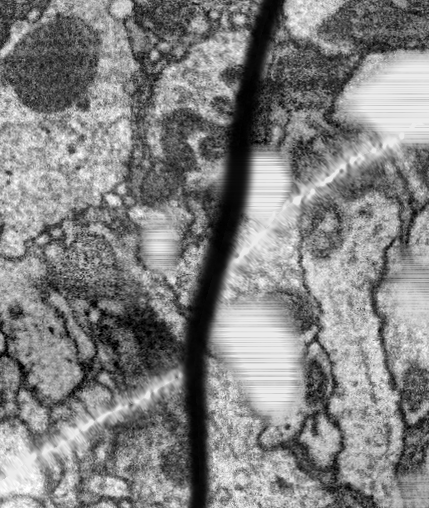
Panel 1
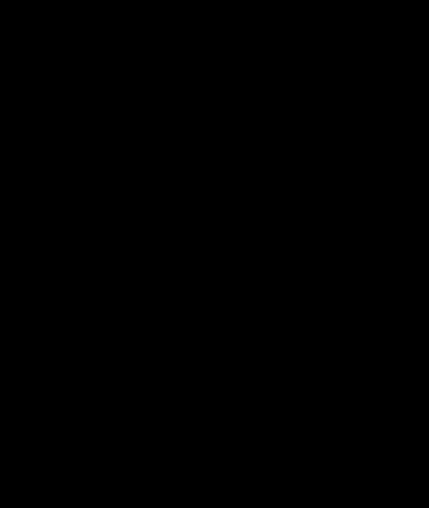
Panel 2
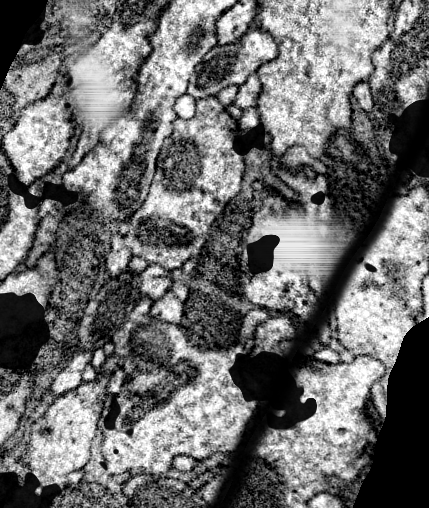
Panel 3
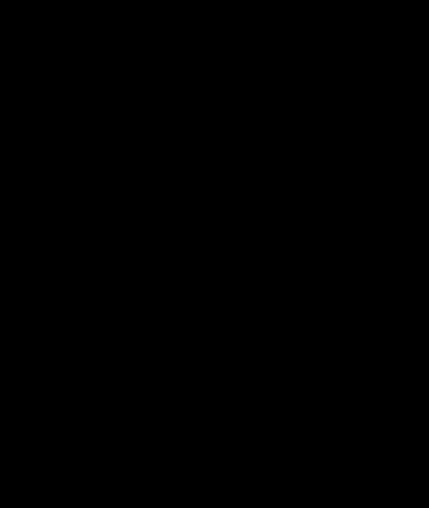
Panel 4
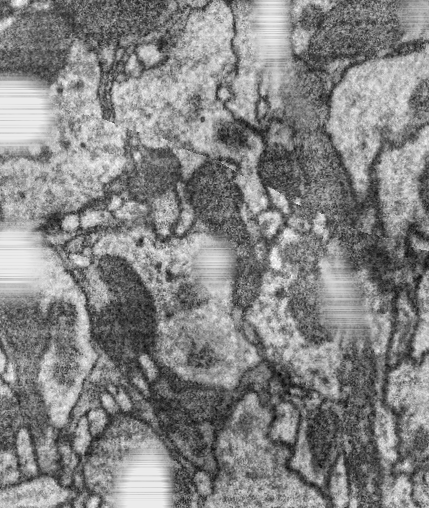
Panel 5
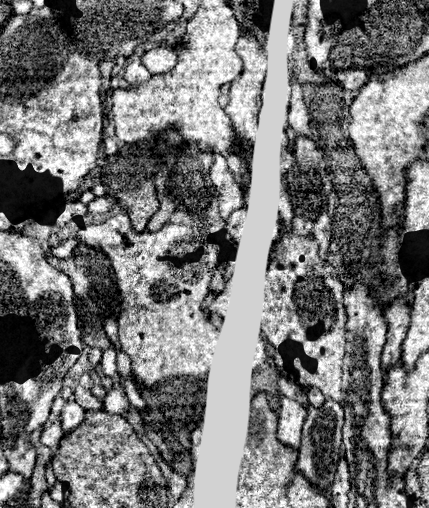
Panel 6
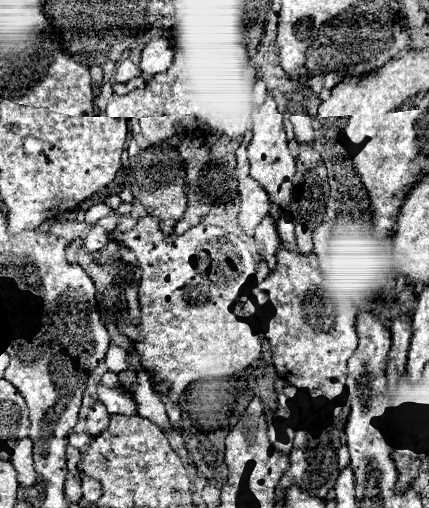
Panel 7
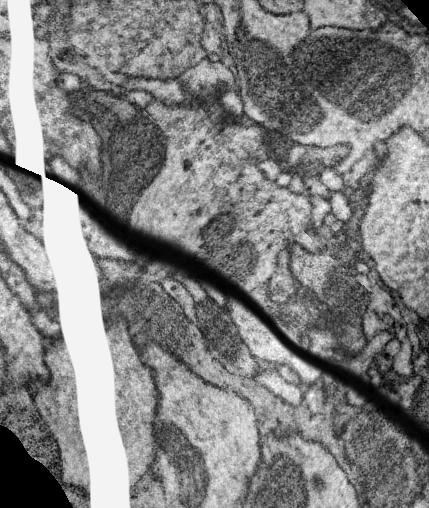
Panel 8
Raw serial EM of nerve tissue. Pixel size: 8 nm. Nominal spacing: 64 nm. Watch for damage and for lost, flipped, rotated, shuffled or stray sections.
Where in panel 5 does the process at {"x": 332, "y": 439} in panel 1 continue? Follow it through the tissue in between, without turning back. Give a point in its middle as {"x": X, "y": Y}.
{"x": 338, "y": 486}

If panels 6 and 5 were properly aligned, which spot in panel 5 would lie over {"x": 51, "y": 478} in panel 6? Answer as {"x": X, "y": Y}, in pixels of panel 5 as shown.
{"x": 80, "y": 484}

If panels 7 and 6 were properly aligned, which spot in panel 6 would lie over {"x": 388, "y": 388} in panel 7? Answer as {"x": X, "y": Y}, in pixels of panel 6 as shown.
{"x": 380, "y": 388}

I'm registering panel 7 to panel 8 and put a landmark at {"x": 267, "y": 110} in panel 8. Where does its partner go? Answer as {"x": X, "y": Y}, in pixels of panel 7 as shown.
{"x": 93, "y": 329}

